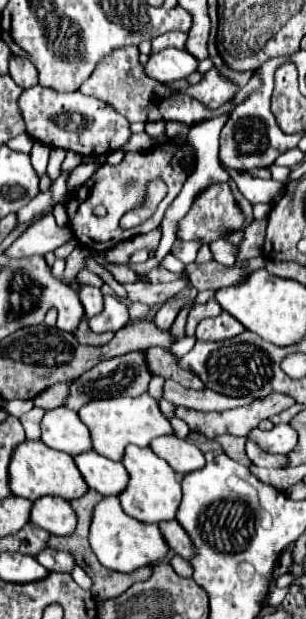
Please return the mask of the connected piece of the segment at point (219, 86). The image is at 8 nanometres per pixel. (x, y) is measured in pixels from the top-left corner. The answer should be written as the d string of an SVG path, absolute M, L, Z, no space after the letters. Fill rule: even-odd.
M213 68L205 74L205 78L199 84L189 86L183 92L195 96L209 108L219 108L223 102L227 102L237 92L237 84Z

